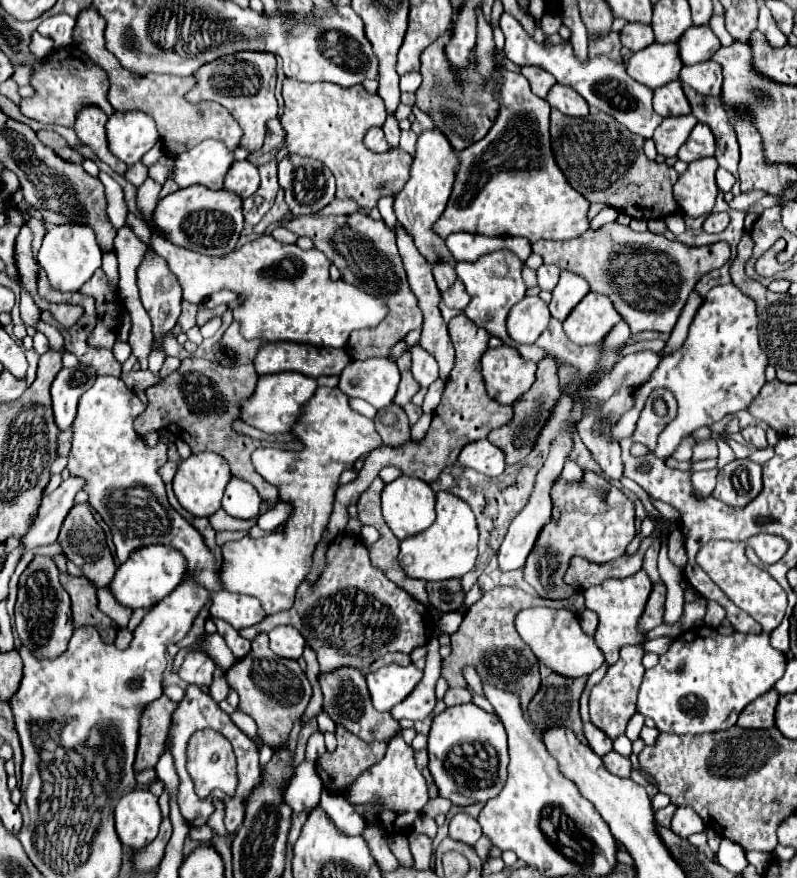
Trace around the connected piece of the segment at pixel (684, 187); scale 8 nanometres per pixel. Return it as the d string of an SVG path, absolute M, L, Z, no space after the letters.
M704 157L688 165L674 185L674 197L680 209L688 217L708 215L714 207L718 187L716 187L718 163L714 157Z

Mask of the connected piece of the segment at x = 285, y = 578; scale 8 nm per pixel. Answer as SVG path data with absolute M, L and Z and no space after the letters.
M320 377L320 385L314 397L302 407L302 415L292 425L296 439L304 441L306 449L300 453L284 453L278 449L256 449L252 463L256 471L278 489L278 501L292 505L290 517L284 521L284 529L276 529L260 539L244 537L230 541L222 547L222 581L232 593L244 593L258 597L268 615L286 611L294 605L296 589L312 569L312 555L316 543L332 515L332 503L338 489L338 479L344 469L354 467L356 459L374 447L382 445L380 435L374 429L374 421L356 413L348 397L336 387L338 377Z

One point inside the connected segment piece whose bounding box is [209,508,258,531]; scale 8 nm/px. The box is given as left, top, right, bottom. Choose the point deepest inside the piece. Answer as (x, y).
(220, 521)

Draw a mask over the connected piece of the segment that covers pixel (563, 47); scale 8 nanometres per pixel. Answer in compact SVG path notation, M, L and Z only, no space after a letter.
M502 13L500 17L500 27L504 31L506 37L506 57L516 63L516 65L536 65L542 69L552 73L556 77L558 83L572 87L578 95L582 95L586 99L586 103L590 107L596 107L598 111L614 117L618 123L622 123L628 131L642 135L646 139L652 137L654 129L662 123L662 117L652 109L652 95L654 91L648 89L646 85L634 81L628 73L624 63L616 63L612 61L608 55L596 55L596 57L588 57L586 61L580 61L574 55L574 49L570 43L550 43L550 45L542 45L536 43L520 25L520 21L516 21L510 13Z

